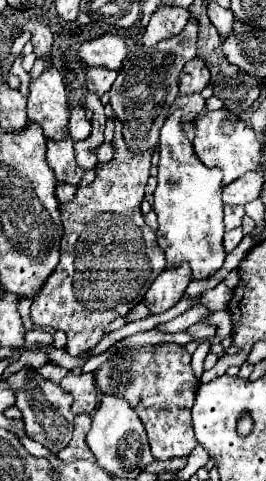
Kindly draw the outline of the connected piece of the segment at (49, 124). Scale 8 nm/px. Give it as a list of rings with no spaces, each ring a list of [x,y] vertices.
[[[51,66],[39,78],[29,80],[27,116],[41,124],[47,138],[61,140],[67,132],[69,106],[61,74]]]

